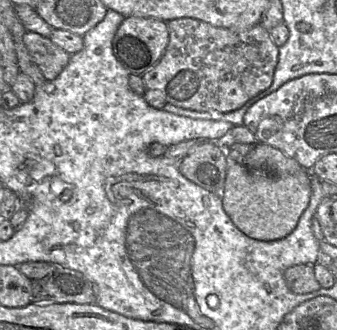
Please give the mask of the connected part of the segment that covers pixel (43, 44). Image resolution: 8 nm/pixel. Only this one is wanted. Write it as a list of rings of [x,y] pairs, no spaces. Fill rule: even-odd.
[[[26,31],[23,42],[29,55],[48,81],[56,79],[69,63],[71,55],[48,37]]]

